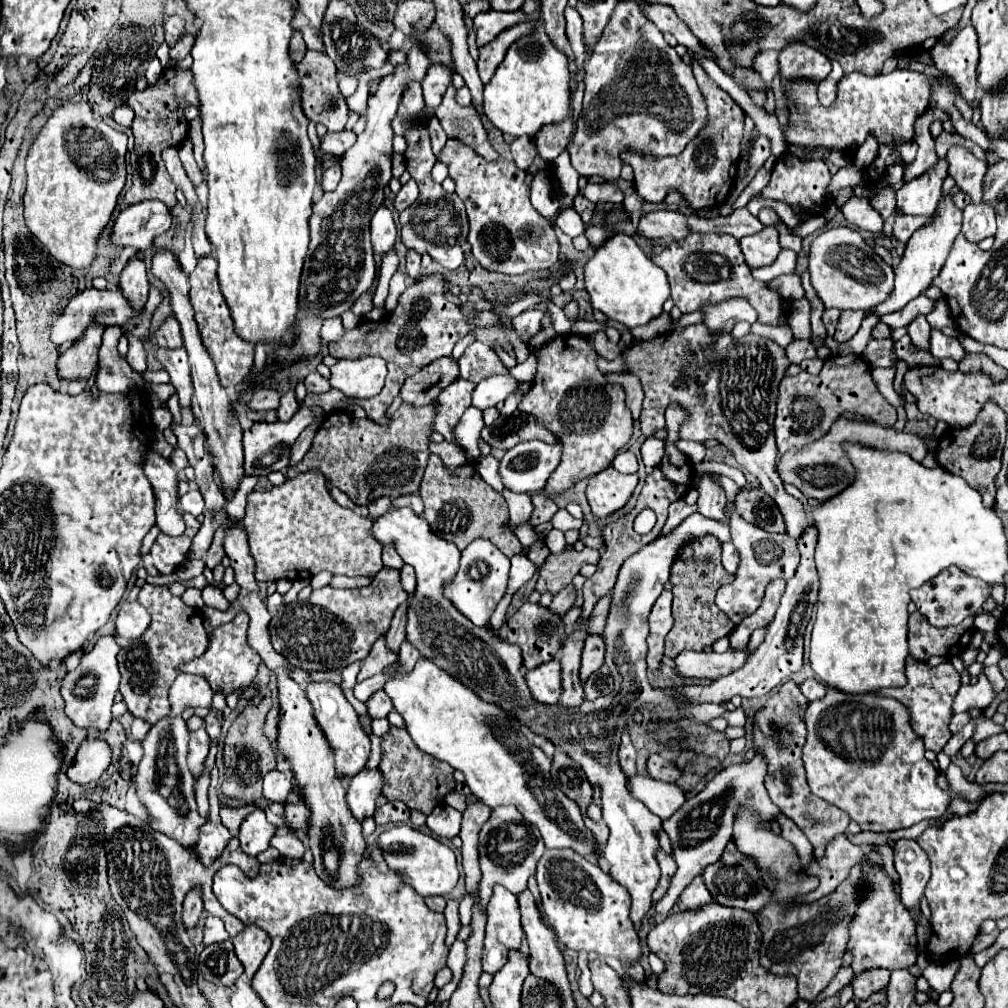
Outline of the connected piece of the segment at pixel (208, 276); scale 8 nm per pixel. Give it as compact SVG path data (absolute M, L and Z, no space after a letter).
M211 256L201 258L197 262L197 268L189 274L189 282L191 282L191 292L189 292L191 306L195 312L195 322L199 326L203 346L207 348L207 352L209 352L209 356L217 368L221 386L233 388L249 374L249 370L253 366L255 346L241 340L233 330L233 320L231 320L229 308L225 304L225 298L221 296L219 282L217 282L217 260L215 258L211 258Z

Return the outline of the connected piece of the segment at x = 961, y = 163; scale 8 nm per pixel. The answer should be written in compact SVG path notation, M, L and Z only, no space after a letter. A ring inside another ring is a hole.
M951 146L947 152L949 176L955 180L959 190L971 196L975 204L983 200L983 178L987 174L987 164L975 158L965 146Z

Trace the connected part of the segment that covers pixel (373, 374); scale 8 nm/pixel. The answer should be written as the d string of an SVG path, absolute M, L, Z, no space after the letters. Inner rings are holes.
M367 356L361 360L337 360L331 368L331 386L351 398L371 398L383 388L387 376L385 360Z

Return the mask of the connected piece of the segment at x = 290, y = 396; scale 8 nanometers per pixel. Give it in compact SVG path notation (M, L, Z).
M287 392L281 396L281 406L277 408L277 418L287 422L291 420L291 416L297 412L297 400L295 400L295 392Z

